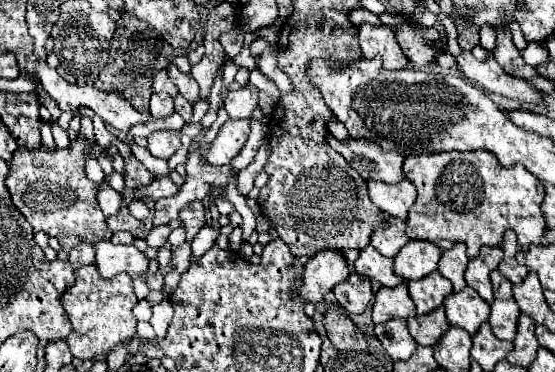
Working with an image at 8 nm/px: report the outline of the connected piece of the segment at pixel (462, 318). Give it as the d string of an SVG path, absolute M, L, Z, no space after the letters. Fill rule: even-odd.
M465 287L459 293L451 293L443 301L445 315L449 325L465 329L469 335L475 335L479 325L489 319L489 303L485 303L475 289Z

